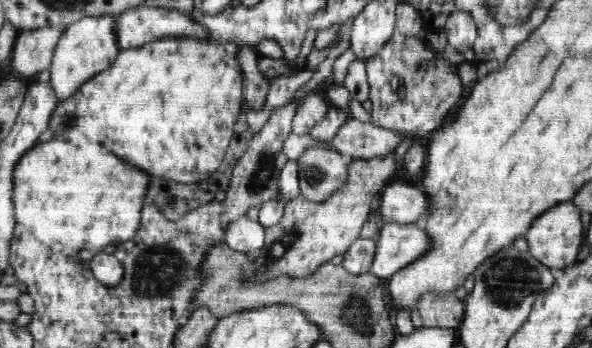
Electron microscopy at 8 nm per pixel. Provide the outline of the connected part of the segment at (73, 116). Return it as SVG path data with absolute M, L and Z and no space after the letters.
M166 38L143 47L120 50L116 60L102 72L76 88L68 100L57 102L48 120L54 139L78 145L78 134L96 132L108 138L110 148L120 148L124 158L152 176L166 176L178 183L192 184L216 173L233 139L234 124L244 105L243 72L236 44L194 38Z

